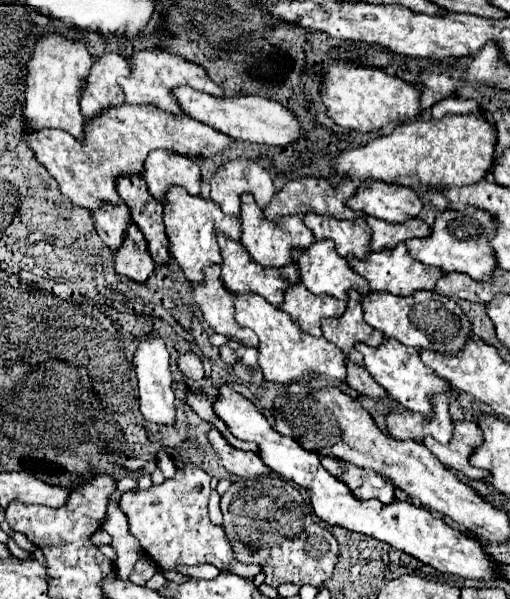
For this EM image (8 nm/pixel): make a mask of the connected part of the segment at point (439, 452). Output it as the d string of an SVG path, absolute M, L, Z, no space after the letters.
M456 420L454 422L454 432L448 444L440 444L432 438L424 438L422 444L450 470L462 472L466 478L486 478L488 472L482 472L478 468L472 468L468 464L468 456L476 444L480 444L482 432L476 426L476 422L466 422L466 420Z

